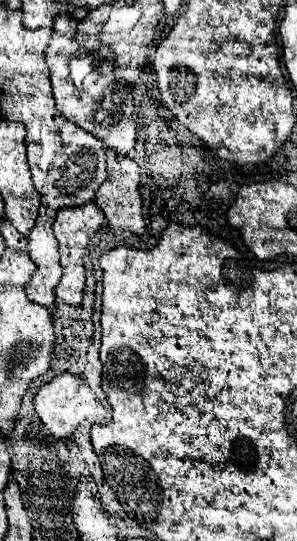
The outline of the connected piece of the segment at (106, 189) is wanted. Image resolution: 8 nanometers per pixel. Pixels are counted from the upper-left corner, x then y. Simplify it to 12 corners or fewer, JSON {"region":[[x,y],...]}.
{"region":[[108,152],[94,202],[110,228],[140,236],[140,166]]}

